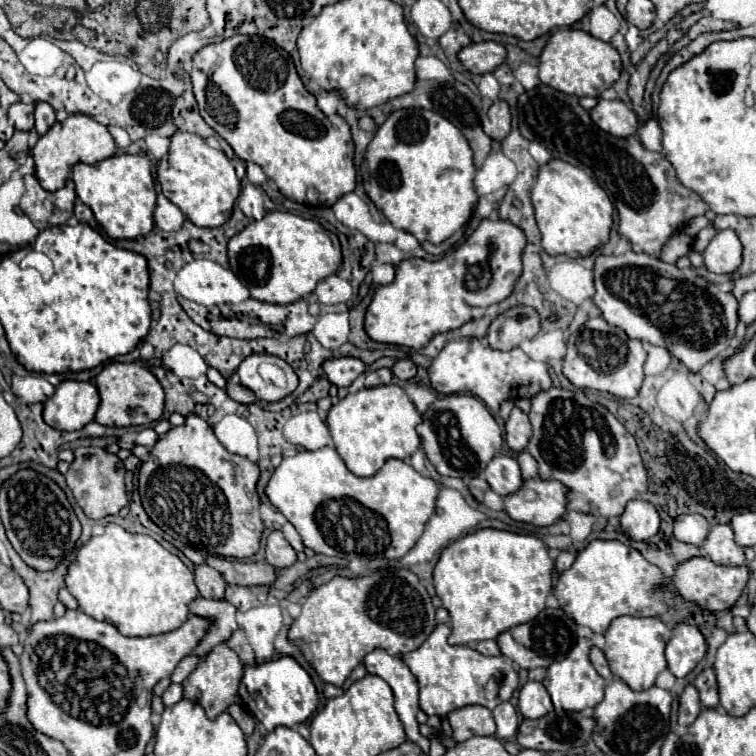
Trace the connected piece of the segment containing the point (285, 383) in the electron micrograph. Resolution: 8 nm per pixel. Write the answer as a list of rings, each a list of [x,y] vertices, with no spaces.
[[[250,354],[240,362],[236,374],[240,384],[250,388],[258,400],[264,402],[282,400],[298,386],[298,376],[294,370],[282,358],[270,354]]]

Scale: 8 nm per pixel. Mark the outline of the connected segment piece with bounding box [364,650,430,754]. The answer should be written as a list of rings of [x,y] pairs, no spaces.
[[[372,650],[364,658],[364,666],[370,674],[388,682],[394,692],[394,710],[406,730],[408,740],[416,742],[423,753],[429,754],[430,742],[418,732],[416,722],[416,712],[420,710],[416,676],[412,676],[410,668],[398,656],[390,656],[386,650]]]

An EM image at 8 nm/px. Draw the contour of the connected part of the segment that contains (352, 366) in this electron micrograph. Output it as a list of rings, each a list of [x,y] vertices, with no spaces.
[[[332,358],[324,362],[322,370],[326,372],[332,384],[336,384],[338,388],[340,386],[348,388],[360,374],[366,372],[366,364],[358,358]]]

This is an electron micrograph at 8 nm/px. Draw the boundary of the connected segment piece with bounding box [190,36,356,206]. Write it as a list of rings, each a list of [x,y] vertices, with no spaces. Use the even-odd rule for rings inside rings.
[[[232,36],[228,40],[208,44],[194,56],[190,76],[204,122],[232,146],[238,158],[258,164],[286,198],[304,202],[306,190],[316,188],[320,192],[320,204],[332,206],[340,196],[354,190],[356,168],[352,162],[354,142],[350,126],[338,114],[328,118],[318,110],[316,98],[304,88],[290,54],[278,44],[260,36]]]

